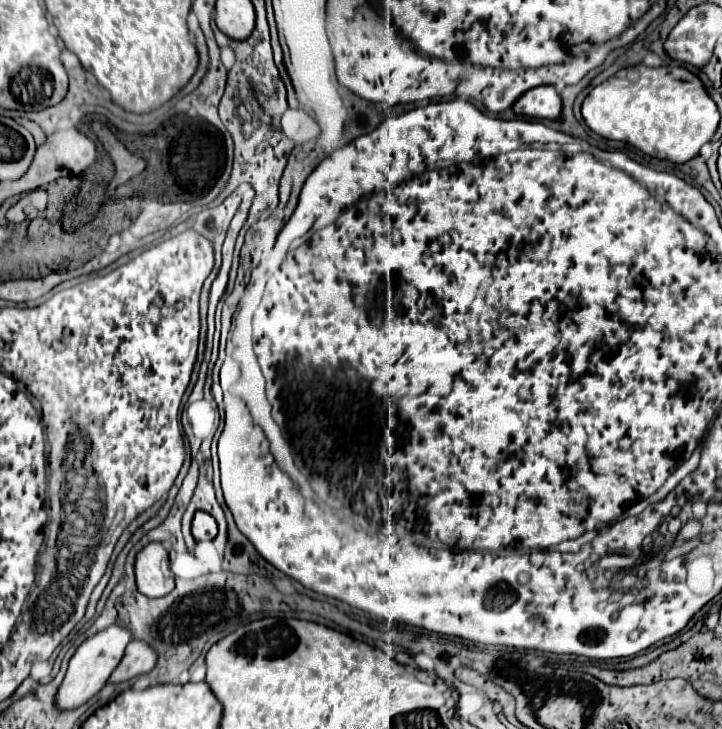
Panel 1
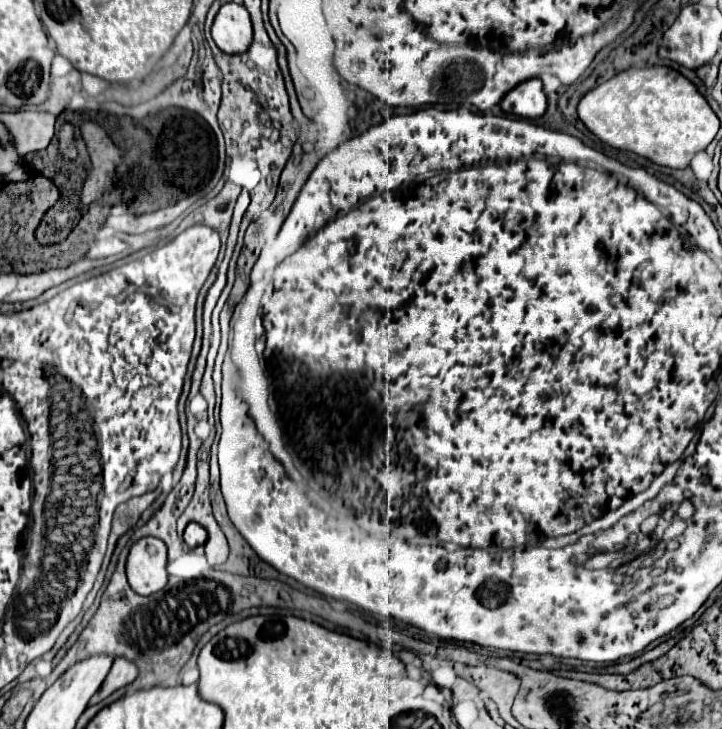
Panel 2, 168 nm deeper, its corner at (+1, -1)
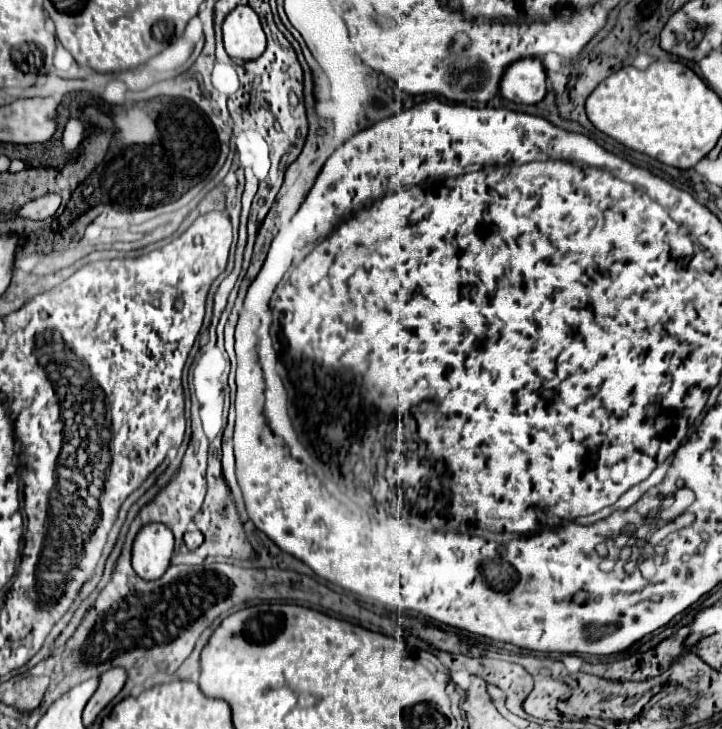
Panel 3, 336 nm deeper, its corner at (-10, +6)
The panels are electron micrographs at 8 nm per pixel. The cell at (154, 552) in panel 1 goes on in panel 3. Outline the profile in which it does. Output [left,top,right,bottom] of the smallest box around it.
[133,523,173,579]

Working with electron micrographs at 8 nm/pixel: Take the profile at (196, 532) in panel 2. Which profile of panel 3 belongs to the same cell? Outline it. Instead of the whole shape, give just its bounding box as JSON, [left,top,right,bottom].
[183,531,203,551]

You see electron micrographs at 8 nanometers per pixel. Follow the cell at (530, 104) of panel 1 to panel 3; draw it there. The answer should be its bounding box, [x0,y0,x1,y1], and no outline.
[499,59,547,103]

